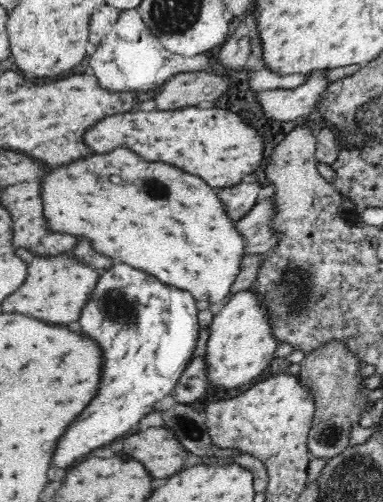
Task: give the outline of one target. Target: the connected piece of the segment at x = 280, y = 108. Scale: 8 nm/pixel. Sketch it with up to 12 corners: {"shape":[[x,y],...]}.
{"shape":[[325,71],[296,88],[257,92],[266,121],[295,121],[328,88]]}

